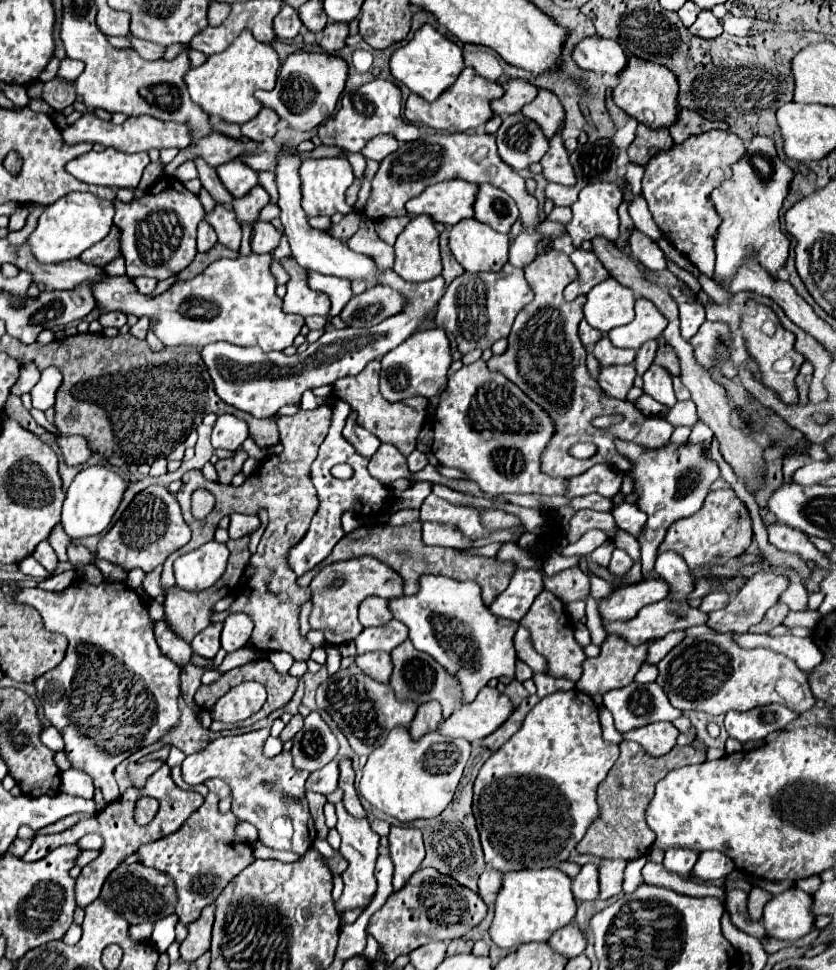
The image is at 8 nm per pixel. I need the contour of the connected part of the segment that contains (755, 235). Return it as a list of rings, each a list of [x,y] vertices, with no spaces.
[[[756,136],[752,142],[746,142],[746,156],[736,162],[732,166],[732,178],[726,180],[722,186],[718,186],[712,192],[712,200],[716,206],[716,212],[722,220],[722,224],[718,226],[716,238],[714,238],[714,250],[716,250],[716,270],[714,270],[714,282],[720,288],[728,288],[732,278],[736,276],[736,270],[748,260],[748,258],[756,258],[760,262],[760,266],[764,266],[764,270],[768,270],[768,274],[772,278],[778,278],[778,270],[782,266],[786,266],[788,260],[788,246],[790,240],[786,238],[786,234],[782,234],[780,230],[780,222],[778,222],[778,212],[782,208],[782,202],[788,194],[788,186],[792,180],[792,170],[778,158],[774,142],[770,138],[764,136]]]

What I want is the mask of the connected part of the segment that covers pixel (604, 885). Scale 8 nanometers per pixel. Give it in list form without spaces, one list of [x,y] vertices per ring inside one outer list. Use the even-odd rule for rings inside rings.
[[[572,854],[572,862],[578,864],[596,864],[598,866],[598,878],[600,878],[600,898],[606,900],[610,896],[616,896],[622,892],[622,878],[624,878],[624,860],[604,860],[588,854]]]

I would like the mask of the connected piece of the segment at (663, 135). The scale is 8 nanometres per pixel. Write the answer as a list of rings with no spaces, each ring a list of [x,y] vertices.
[[[638,124],[636,138],[628,148],[628,158],[630,162],[644,166],[658,150],[668,150],[672,144],[668,130],[648,130],[648,126]]]

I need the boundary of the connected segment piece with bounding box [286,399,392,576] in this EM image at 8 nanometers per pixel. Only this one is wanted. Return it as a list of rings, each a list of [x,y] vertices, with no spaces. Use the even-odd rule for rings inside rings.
[[[337,399],[334,404],[334,416],[332,416],[332,426],[330,426],[330,432],[326,436],[326,440],[322,442],[320,446],[320,452],[318,452],[318,458],[314,460],[312,464],[312,484],[316,486],[316,492],[318,492],[318,500],[320,500],[320,506],[318,506],[318,512],[314,514],[312,522],[310,522],[310,528],[308,532],[304,534],[304,538],[292,546],[292,550],[288,552],[288,566],[292,568],[292,572],[296,572],[298,576],[306,574],[308,570],[312,570],[316,564],[320,564],[334,548],[334,544],[344,536],[344,530],[342,524],[340,524],[340,518],[346,510],[352,510],[356,512],[358,516],[378,516],[386,510],[386,506],[390,504],[390,496],[392,496],[392,490],[384,484],[380,484],[380,480],[372,478],[368,474],[368,458],[360,456],[352,444],[342,436],[342,428],[344,428],[344,422],[346,422],[346,416],[350,412],[350,406],[344,402],[344,400]],[[336,464],[350,464],[352,470],[354,470],[354,476],[350,480],[338,480],[330,474],[332,466]]]

